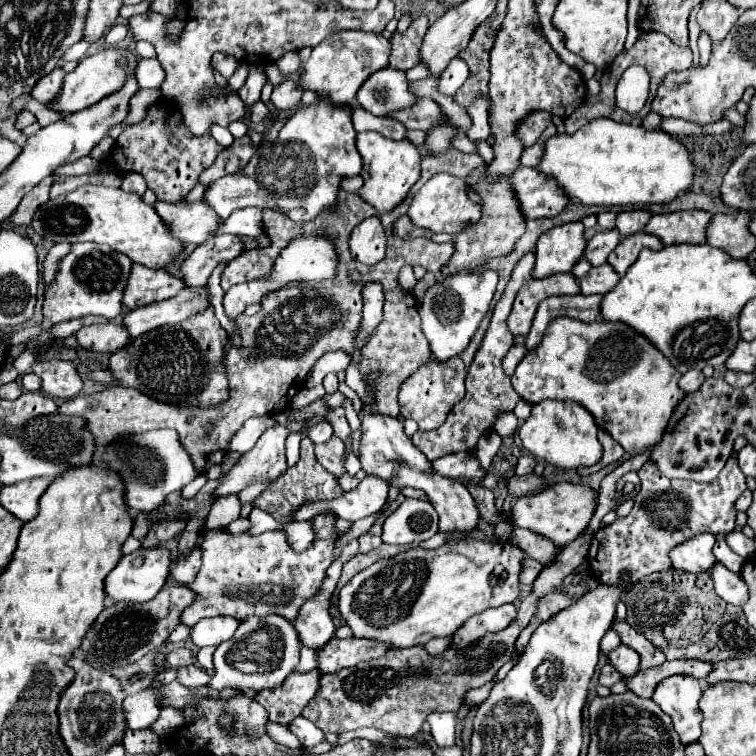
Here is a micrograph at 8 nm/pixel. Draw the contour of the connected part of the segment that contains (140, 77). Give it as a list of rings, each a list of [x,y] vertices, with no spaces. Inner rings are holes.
[[[142,58],[136,66],[136,80],[140,86],[156,86],[164,82],[164,70],[156,58]]]

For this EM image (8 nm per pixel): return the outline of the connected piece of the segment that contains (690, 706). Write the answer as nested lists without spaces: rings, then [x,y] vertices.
[[[684,674],[664,678],[652,694],[652,700],[672,718],[674,730],[682,744],[692,744],[700,738],[702,712],[698,700],[702,696],[700,680]]]

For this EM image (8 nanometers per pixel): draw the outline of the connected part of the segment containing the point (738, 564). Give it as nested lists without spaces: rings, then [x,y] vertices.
[[[718,540],[714,544],[714,556],[716,556],[716,560],[718,562],[722,562],[728,570],[732,570],[732,572],[740,572],[742,570],[742,564],[744,564],[744,558],[740,558],[738,554],[734,554],[725,540]]]

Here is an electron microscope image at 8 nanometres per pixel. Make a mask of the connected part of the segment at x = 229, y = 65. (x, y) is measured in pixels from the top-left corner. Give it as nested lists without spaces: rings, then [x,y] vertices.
[[[214,54],[212,56],[212,68],[218,70],[222,76],[232,76],[238,66],[240,66],[240,62],[236,58],[226,56],[226,54]]]

